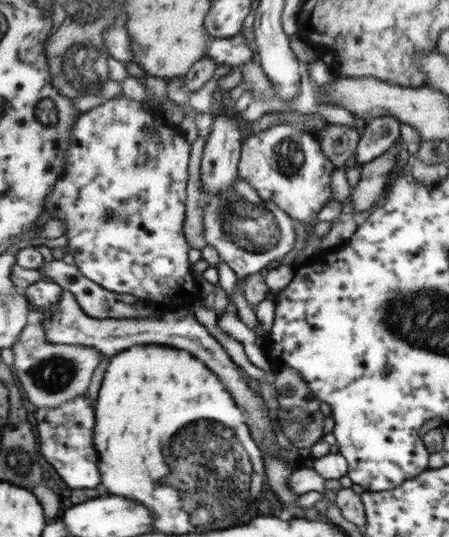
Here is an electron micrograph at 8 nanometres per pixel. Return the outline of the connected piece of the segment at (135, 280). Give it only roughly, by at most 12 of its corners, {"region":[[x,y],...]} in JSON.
{"region":[[81,114],[44,212],[109,292],[185,307],[189,144]]}

